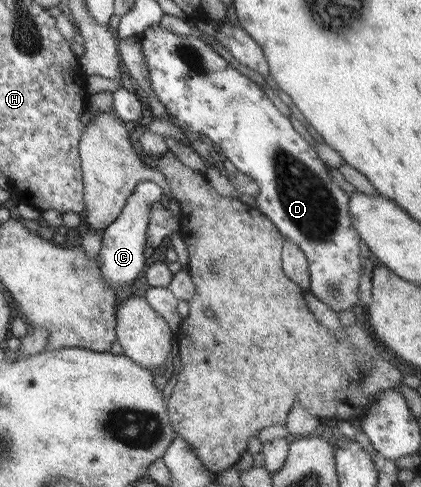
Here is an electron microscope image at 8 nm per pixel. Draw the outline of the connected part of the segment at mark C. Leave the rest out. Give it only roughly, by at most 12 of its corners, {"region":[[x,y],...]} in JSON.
{"region":[[153,181],[133,189],[104,230],[103,282],[124,297],[145,269]]}

